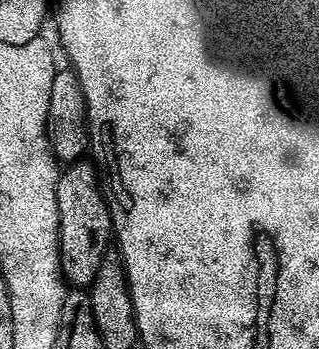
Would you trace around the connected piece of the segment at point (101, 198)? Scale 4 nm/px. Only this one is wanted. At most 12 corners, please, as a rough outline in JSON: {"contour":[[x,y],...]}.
{"contour":[[69,163],[56,186],[62,276],[89,287],[112,246],[97,167]]}

